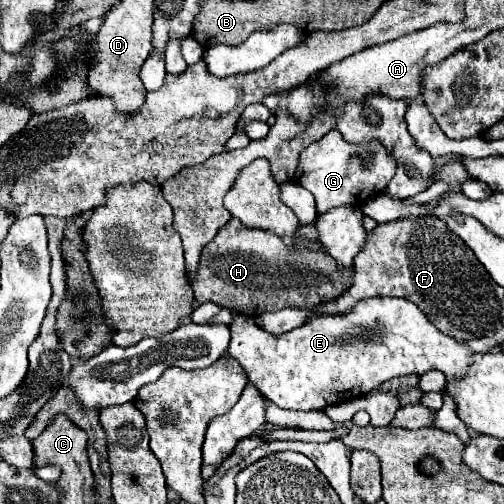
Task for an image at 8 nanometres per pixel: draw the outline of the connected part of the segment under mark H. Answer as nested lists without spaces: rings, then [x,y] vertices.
[[[234,217],[216,233],[216,237],[202,249],[200,265],[196,271],[196,277],[192,281],[192,291],[196,297],[196,303],[218,303],[220,307],[228,307],[236,313],[258,317],[266,311],[280,311],[284,307],[304,307],[304,305],[316,305],[320,301],[332,299],[342,295],[352,285],[352,269],[346,273],[336,269],[336,261],[320,251],[310,249],[298,249],[290,251],[286,245],[276,237],[272,231],[262,229],[248,229]]]

